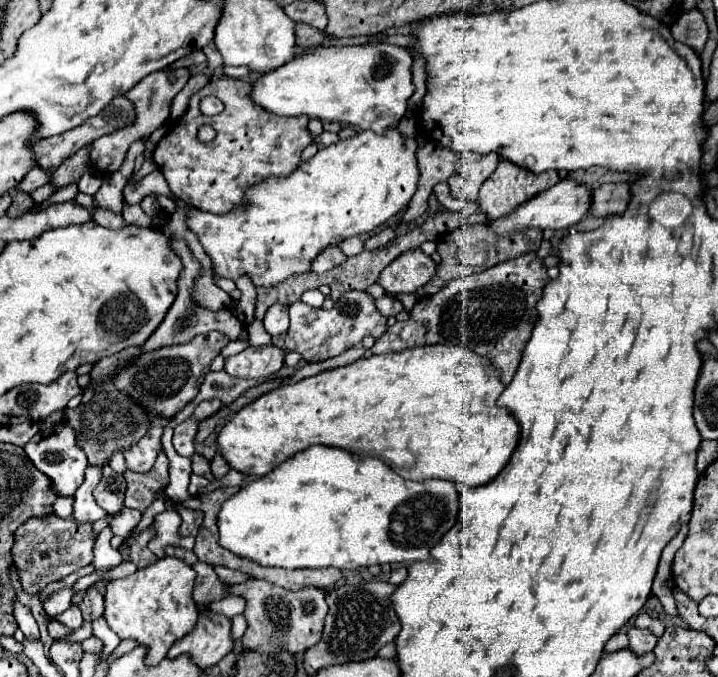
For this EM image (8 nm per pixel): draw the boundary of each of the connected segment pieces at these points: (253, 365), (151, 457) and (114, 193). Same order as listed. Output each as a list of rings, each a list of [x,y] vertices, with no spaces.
[[[247,346],[243,352],[225,358],[225,372],[237,378],[265,378],[283,366],[283,356],[285,352],[275,346]]]
[[[151,426],[147,434],[129,450],[125,450],[125,462],[127,468],[133,472],[149,472],[157,460],[157,454],[163,450],[161,444],[163,426]]]
[[[143,136],[141,142],[135,142],[131,146],[131,150],[127,152],[127,158],[125,158],[125,164],[121,166],[121,170],[115,172],[115,174],[109,174],[105,178],[105,184],[95,194],[95,202],[97,202],[99,208],[111,210],[113,214],[121,214],[123,212],[123,188],[125,188],[125,184],[129,182],[129,178],[133,174],[135,156],[143,154],[147,140],[149,140],[149,136]]]

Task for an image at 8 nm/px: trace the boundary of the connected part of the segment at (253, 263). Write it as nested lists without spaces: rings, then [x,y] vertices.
[[[397,128],[389,130],[385,136],[373,134],[371,130],[361,130],[357,136],[347,138],[347,140],[339,140],[337,144],[325,146],[321,148],[313,158],[309,158],[307,162],[301,162],[297,166],[297,170],[293,170],[293,174],[289,174],[287,178],[267,178],[265,182],[259,182],[257,186],[251,186],[245,192],[245,202],[241,202],[241,206],[237,210],[231,210],[229,214],[211,214],[211,212],[203,212],[197,208],[187,208],[187,228],[193,230],[201,242],[201,246],[205,248],[207,256],[213,262],[213,272],[217,278],[229,278],[229,280],[237,280],[239,276],[249,276],[251,282],[255,286],[263,286],[263,288],[271,288],[277,286],[281,282],[285,282],[285,278],[295,276],[295,274],[305,274],[311,272],[311,262],[327,248],[327,246],[337,246],[339,242],[343,242],[345,238],[351,236],[359,236],[363,232],[371,232],[373,228],[381,226],[383,222],[387,222],[391,216],[395,216],[399,210],[405,210],[411,196],[415,194],[417,188],[417,180],[419,180],[419,168],[417,168],[417,142],[413,138],[405,138]]]

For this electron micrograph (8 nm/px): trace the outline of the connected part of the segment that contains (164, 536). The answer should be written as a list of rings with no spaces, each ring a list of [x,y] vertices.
[[[165,510],[155,516],[155,528],[157,536],[149,542],[149,550],[157,554],[157,558],[165,558],[165,548],[167,546],[179,546],[185,550],[191,550],[195,544],[195,538],[179,536],[179,526],[181,526],[181,516],[175,510]]]

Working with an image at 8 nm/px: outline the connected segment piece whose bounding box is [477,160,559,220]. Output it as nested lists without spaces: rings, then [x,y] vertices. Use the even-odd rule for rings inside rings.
[[[501,160],[497,170],[485,180],[485,184],[479,190],[479,208],[489,216],[489,218],[503,218],[505,214],[511,214],[517,206],[521,206],[523,202],[527,202],[529,198],[537,196],[539,192],[551,188],[553,184],[559,182],[559,174],[555,170],[549,170],[549,174],[533,174],[529,170],[523,170],[515,164],[509,164],[507,160]]]

